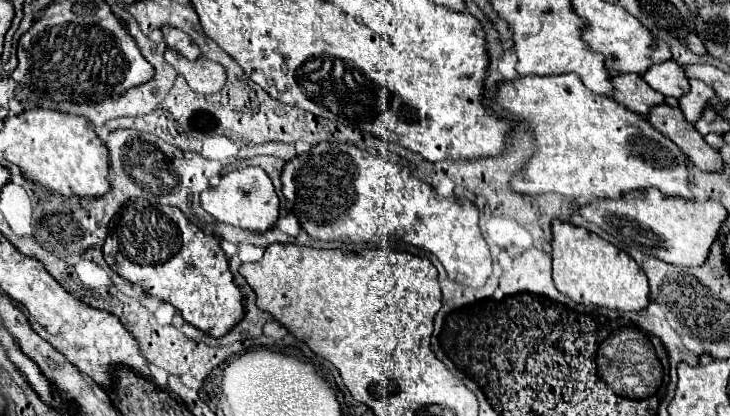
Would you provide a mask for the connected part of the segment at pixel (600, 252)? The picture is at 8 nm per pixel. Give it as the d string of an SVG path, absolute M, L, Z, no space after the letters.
M563 220L553 222L553 280L561 294L583 306L641 312L649 306L649 282L641 266L597 234Z

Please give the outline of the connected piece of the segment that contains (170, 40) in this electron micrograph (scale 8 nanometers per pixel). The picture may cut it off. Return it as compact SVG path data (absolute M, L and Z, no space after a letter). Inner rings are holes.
M163 26L161 30L163 30L163 38L165 38L169 48L181 52L191 62L199 58L199 46L191 40L189 34L185 34L185 32L177 30L177 28L171 28L171 26Z

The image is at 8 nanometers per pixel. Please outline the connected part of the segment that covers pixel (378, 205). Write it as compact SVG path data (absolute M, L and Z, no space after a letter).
M321 142L321 144L313 146L311 150L307 150L305 154L299 154L299 156L295 156L293 160L289 160L289 162L285 164L285 168L283 168L281 182L283 182L283 196L285 196L287 202L291 204L293 214L299 218L301 228L303 228L311 238L315 238L315 240L325 240L325 242L351 242L351 244L365 243L372 244L372 246L375 247L388 246L392 250L407 252L421 257L422 251L423 257L427 257L425 254L429 252L431 256L437 256L437 258L439 258L439 262L443 264L443 268L447 270L447 274L449 274L449 278L451 278L453 282L459 282L459 284L469 286L469 288L481 288L481 286L487 282L487 278L491 276L491 254L489 254L489 246L487 246L487 242L485 242L485 238L481 236L481 230L479 230L479 226L477 226L477 218L479 218L477 208L475 208L471 202L467 202L467 200L457 200L457 198L443 198L443 196L439 196L431 186L423 184L423 182L413 174L413 170L411 170L409 166L405 166L405 164L401 164L401 162L391 162L389 158L385 158L385 156L381 156L381 154L371 154L371 152L361 150L361 148L355 148L355 146L351 146L351 144Z

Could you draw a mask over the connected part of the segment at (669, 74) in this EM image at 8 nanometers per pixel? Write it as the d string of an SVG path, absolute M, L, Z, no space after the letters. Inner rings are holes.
M667 60L661 64L653 64L645 74L641 74L643 80L663 96L679 98L687 92L689 80L683 74L683 68L675 60Z

